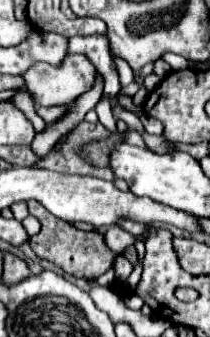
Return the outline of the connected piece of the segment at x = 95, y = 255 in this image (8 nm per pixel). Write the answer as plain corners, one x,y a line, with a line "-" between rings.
27,202
27,208
29,208
29,214
41,222
41,232
31,236
31,240
29,240
29,246
33,248
33,252
39,258
57,264
59,268
63,268
71,276
87,278
87,280
99,278
101,274
105,274
113,266
117,254
113,250
109,250
109,246
105,246
103,232
79,230
73,224
49,214
39,202

